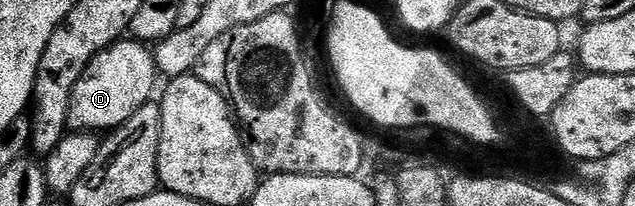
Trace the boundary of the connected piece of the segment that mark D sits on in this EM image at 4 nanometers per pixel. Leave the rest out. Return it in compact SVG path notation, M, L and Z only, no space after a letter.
M123 37L111 47L106 47L88 65L82 79L72 89L72 101L68 105L70 131L109 133L117 131L145 103L155 98L154 86L160 80L160 72L154 63L153 50L145 43Z

